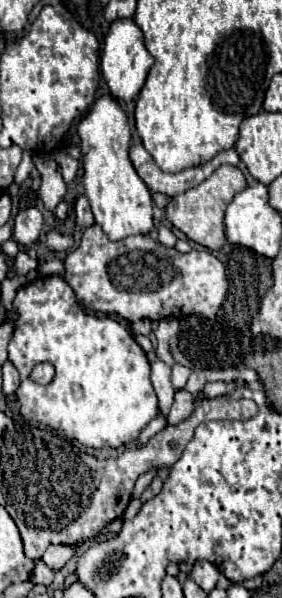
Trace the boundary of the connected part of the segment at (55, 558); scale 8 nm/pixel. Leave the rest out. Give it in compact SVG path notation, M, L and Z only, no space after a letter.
M50 544L50 548L44 552L42 560L52 570L60 570L76 552L78 552L78 546L72 546L72 544Z

